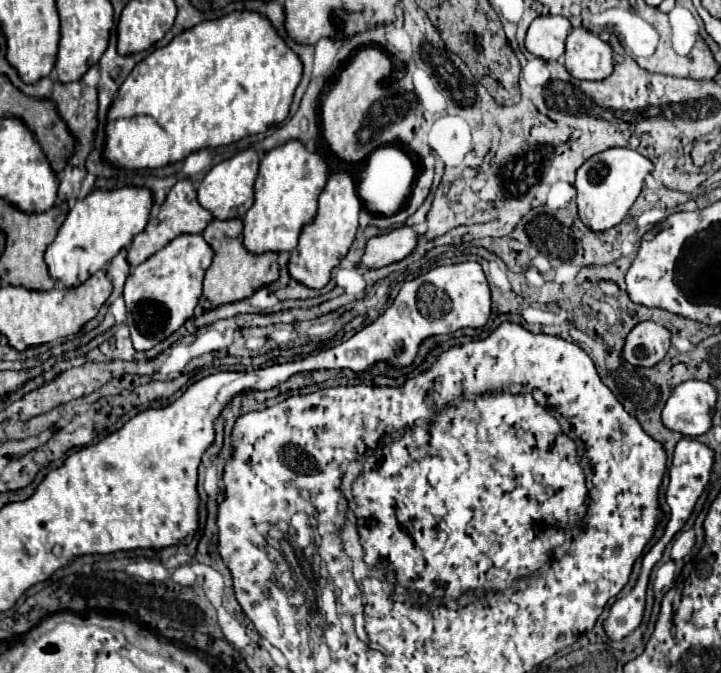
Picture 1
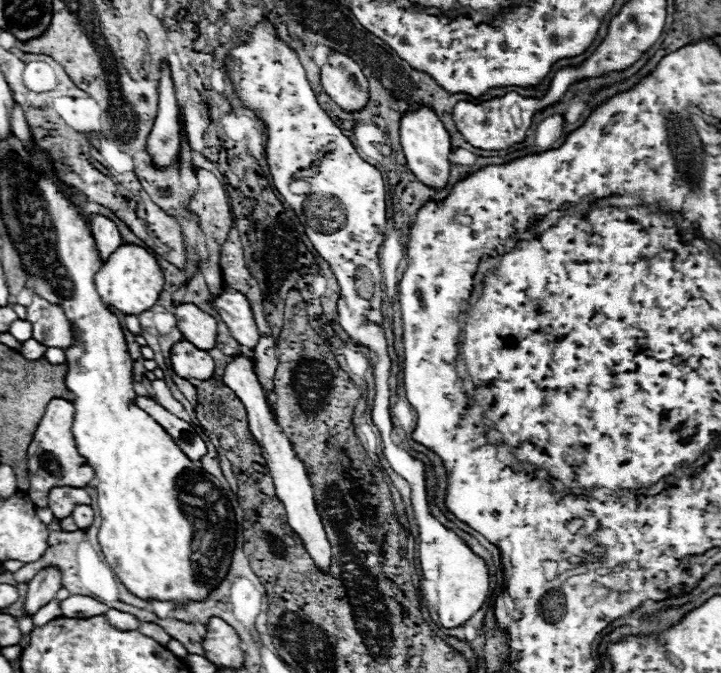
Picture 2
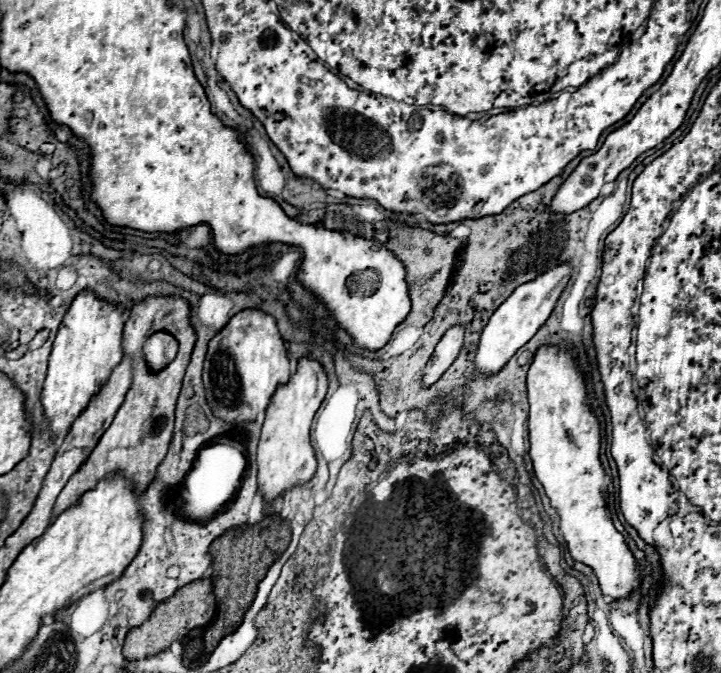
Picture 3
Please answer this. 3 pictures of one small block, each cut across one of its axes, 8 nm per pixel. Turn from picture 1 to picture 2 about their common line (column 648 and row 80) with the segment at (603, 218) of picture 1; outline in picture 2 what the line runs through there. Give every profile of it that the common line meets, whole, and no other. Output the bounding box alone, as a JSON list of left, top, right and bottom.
[148,66,180,166]

